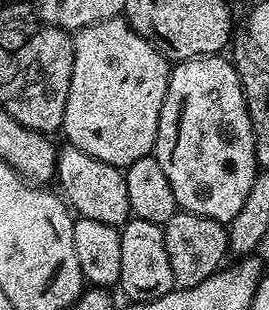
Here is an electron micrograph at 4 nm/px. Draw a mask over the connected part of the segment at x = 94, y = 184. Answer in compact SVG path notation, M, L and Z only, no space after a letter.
M65 145L58 150L55 183L66 204L82 219L103 221L103 225L120 229L131 218L124 170L107 165L107 161L98 161L91 153L83 153L83 149Z

